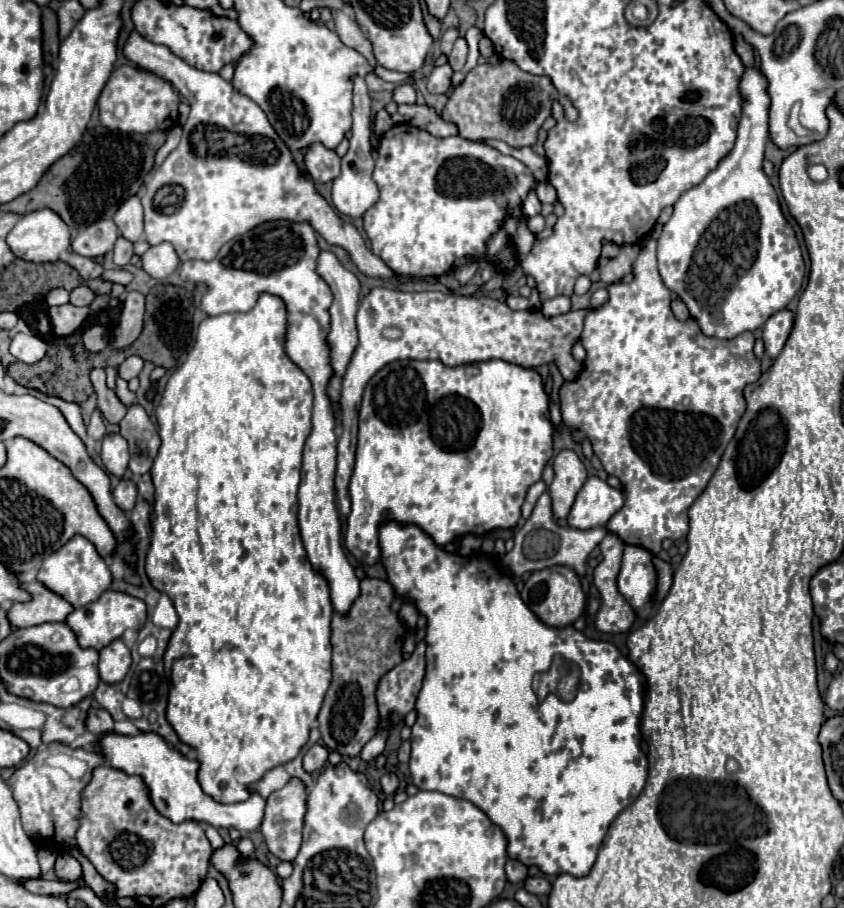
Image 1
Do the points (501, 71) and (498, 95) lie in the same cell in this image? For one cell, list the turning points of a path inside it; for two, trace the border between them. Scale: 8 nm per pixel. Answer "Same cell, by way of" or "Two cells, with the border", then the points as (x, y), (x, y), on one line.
Same cell, by way of (504, 84)

